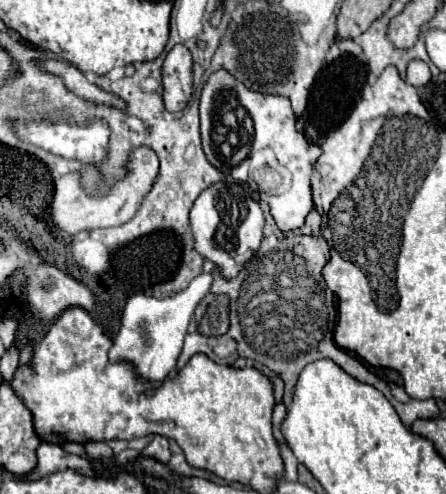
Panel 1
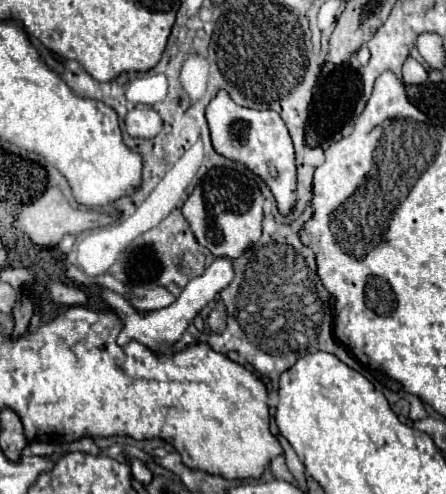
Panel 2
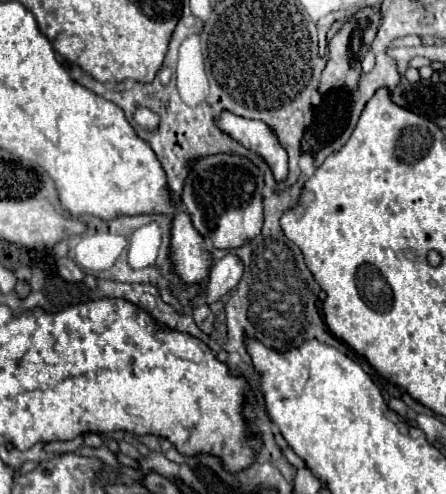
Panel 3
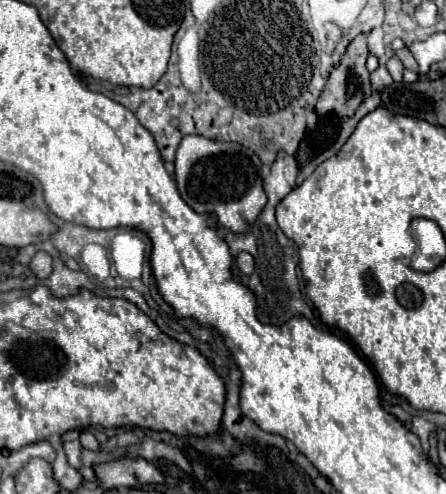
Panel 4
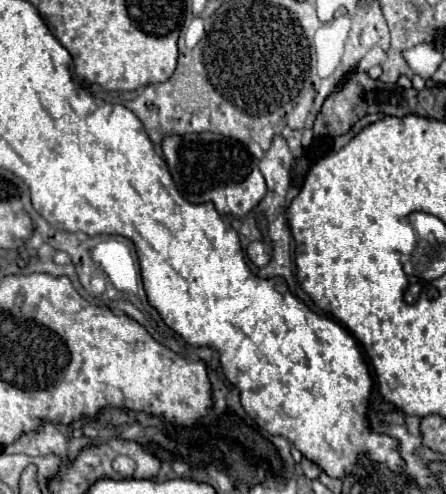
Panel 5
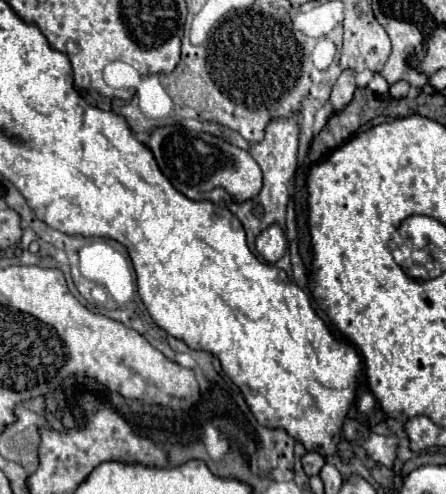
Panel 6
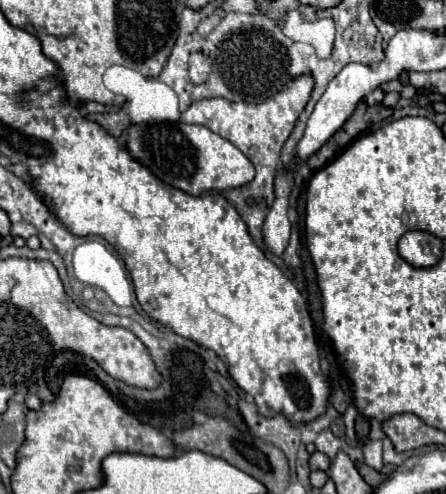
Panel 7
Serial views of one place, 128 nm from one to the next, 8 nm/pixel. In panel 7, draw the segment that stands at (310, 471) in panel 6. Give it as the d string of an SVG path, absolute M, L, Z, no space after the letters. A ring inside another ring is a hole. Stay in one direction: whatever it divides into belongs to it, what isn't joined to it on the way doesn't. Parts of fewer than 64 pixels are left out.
M314 452L314 454L310 456L310 468L312 468L312 470L324 470L324 472L328 472L328 468L330 468L328 456L322 454L322 452Z

